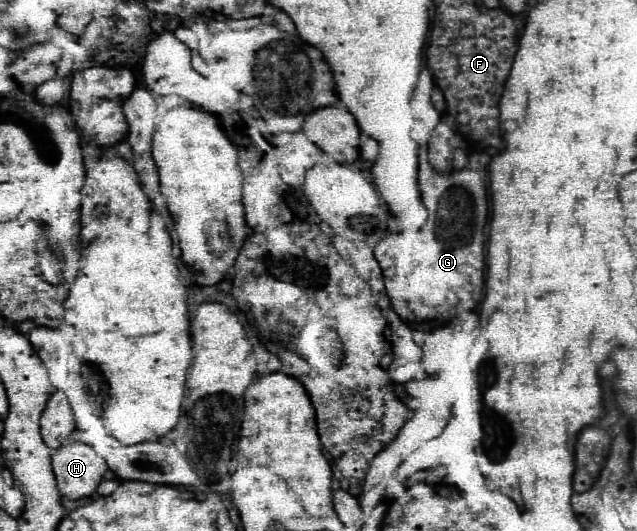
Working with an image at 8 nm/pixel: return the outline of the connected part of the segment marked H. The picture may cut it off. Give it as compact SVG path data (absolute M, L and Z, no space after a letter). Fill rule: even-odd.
M66 440L54 452L54 472L58 488L68 498L84 498L96 490L106 472L106 462L84 442Z

